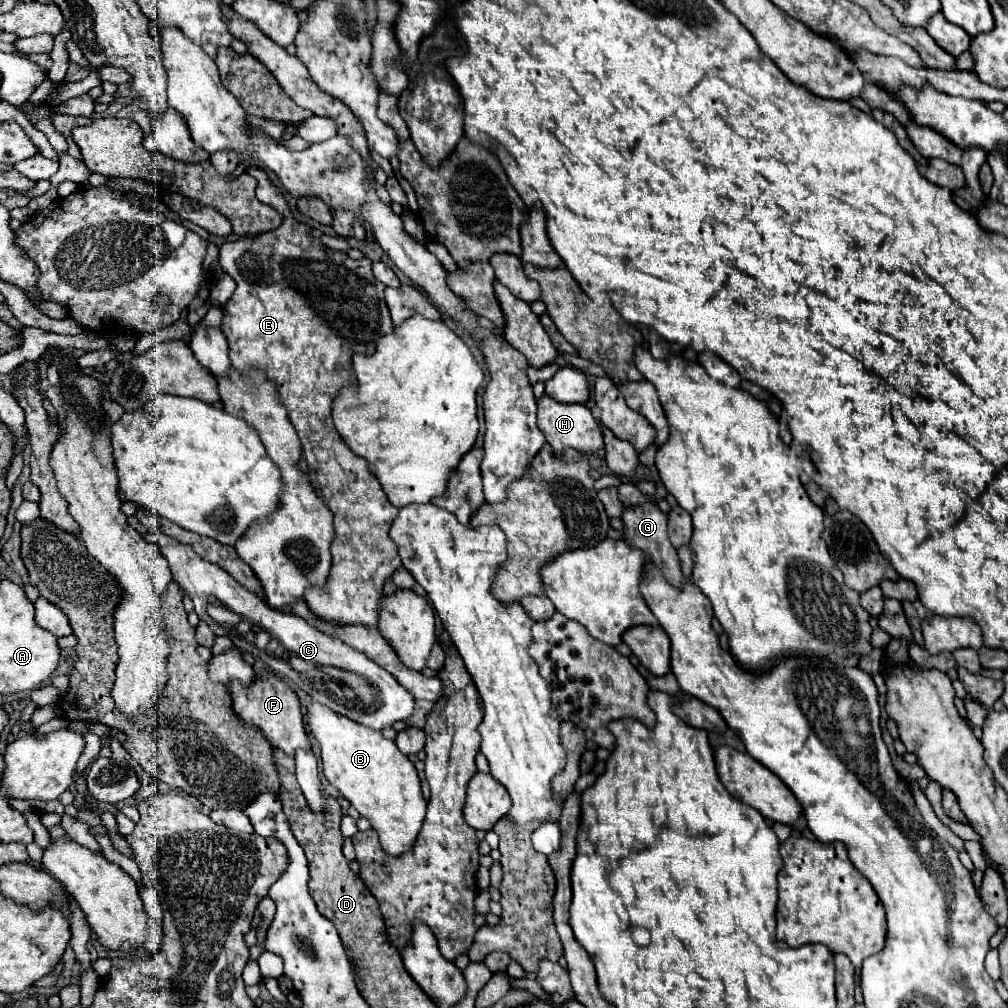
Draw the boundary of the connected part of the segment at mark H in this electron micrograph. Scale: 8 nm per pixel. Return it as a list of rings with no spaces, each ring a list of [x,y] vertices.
[[[542,396],[538,400],[538,426],[544,430],[544,436],[554,452],[574,448],[582,454],[598,454],[604,448],[602,426],[584,404],[558,404],[556,400]]]

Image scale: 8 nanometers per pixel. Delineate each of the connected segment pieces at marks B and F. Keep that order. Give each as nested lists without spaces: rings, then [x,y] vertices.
[[[316,700],[308,704],[308,728],[320,744],[326,780],[342,792],[360,816],[366,816],[372,822],[382,848],[388,854],[410,850],[426,816],[426,800],[414,764],[398,750],[394,740],[388,740],[382,732],[370,730],[346,716],[334,714]]]
[[[268,674],[264,678],[258,678],[252,684],[252,688],[244,688],[238,682],[232,682],[230,692],[232,692],[232,700],[234,700],[234,704],[232,704],[234,714],[242,722],[252,724],[254,728],[258,728],[274,750],[282,750],[284,754],[294,756],[298,748],[302,748],[302,750],[310,748],[310,740],[306,736],[304,722],[302,722],[300,700],[282,680]]]

